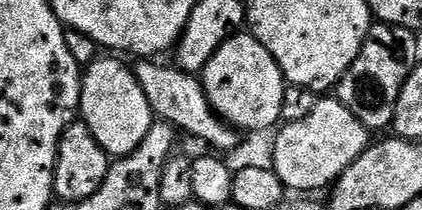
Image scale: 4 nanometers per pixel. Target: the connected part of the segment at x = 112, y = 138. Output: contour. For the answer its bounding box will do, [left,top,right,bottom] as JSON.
[80,54,155,158]

